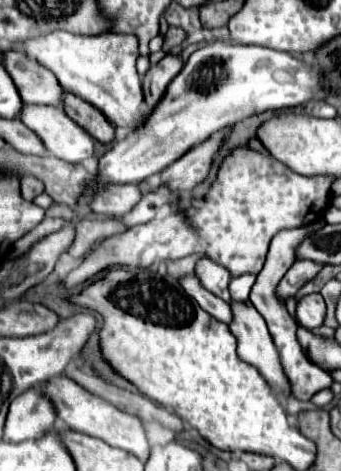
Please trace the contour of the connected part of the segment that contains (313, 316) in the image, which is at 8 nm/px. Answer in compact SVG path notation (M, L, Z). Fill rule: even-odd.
M309 294L297 302L297 320L303 328L313 330L325 320L325 302L321 294Z

